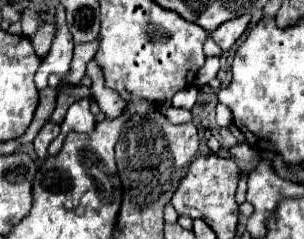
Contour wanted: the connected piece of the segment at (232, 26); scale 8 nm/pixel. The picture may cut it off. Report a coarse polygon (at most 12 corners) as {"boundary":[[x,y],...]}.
{"boundary":[[250,16],[220,24],[210,36],[222,51],[244,34]]}

